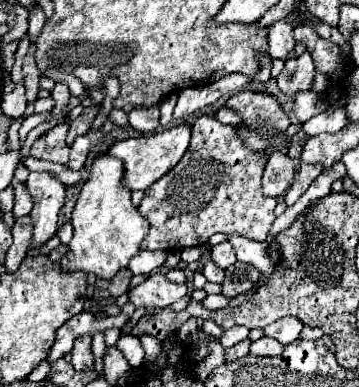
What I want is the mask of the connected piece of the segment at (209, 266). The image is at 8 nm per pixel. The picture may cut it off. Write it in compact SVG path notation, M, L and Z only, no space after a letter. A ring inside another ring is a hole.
M208 261L204 267L202 267L202 273L204 273L204 277L208 279L208 281L212 281L212 283L222 283L224 281L224 269L220 269L216 263L212 263L212 261Z

